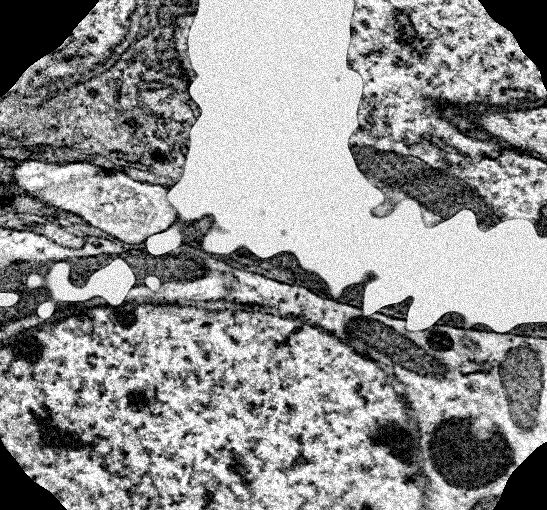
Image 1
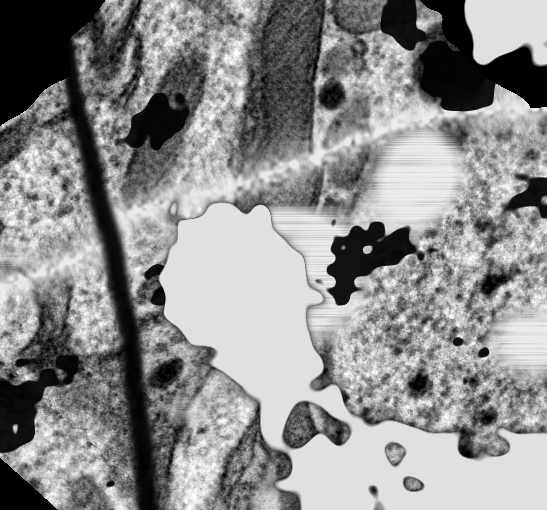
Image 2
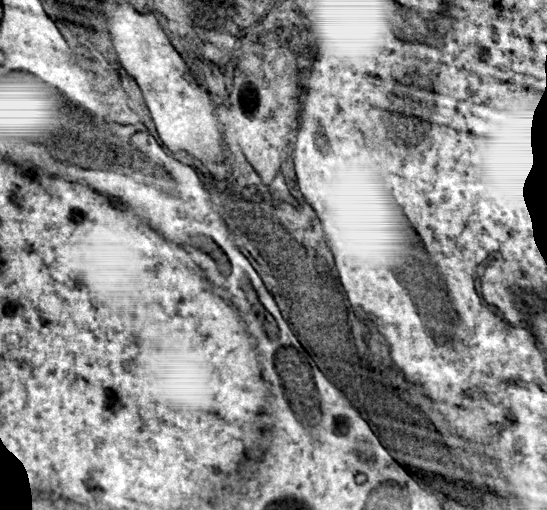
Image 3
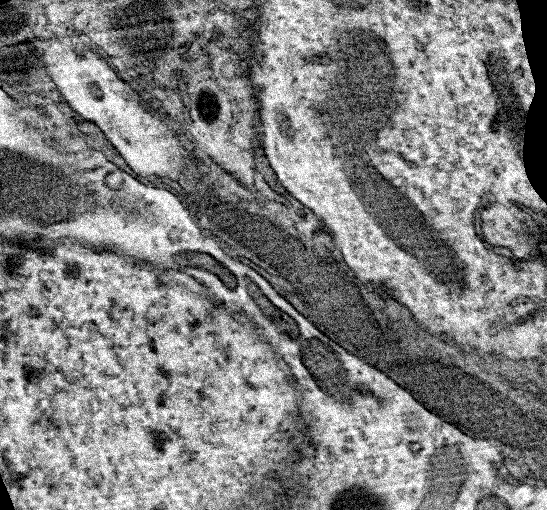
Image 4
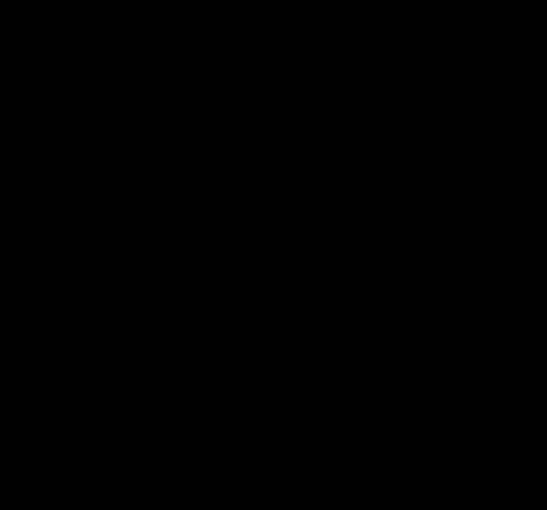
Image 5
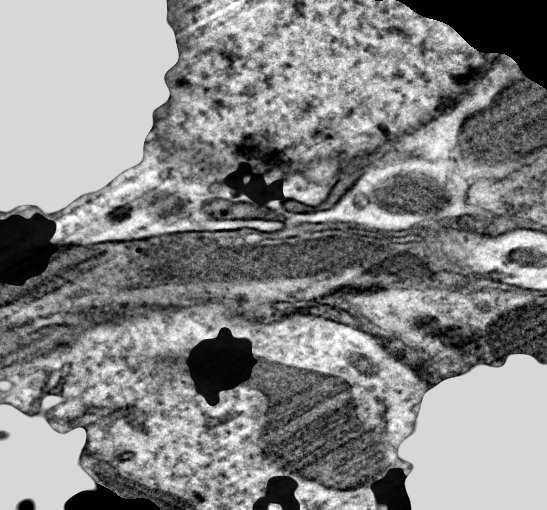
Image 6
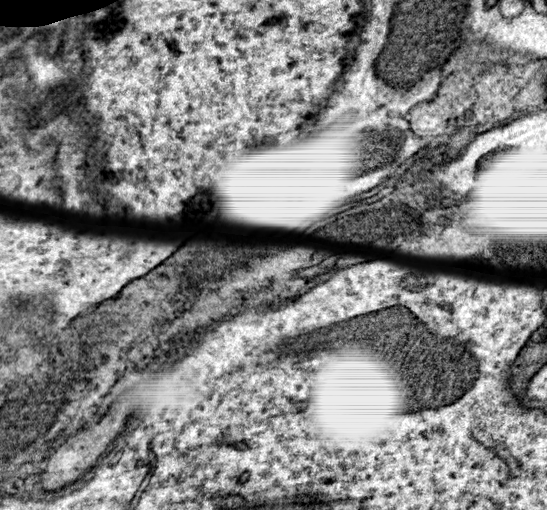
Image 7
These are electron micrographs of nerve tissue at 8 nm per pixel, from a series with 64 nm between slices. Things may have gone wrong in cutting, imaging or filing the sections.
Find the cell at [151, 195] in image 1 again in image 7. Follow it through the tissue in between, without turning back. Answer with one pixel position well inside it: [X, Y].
[533, 137]

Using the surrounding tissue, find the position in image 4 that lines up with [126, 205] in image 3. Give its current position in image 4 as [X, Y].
[118, 245]

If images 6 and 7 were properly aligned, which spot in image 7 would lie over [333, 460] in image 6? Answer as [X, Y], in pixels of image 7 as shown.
[428, 382]

